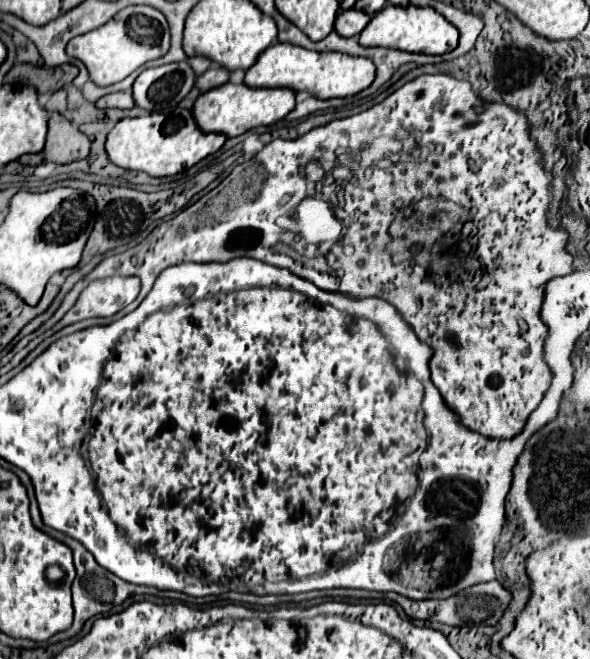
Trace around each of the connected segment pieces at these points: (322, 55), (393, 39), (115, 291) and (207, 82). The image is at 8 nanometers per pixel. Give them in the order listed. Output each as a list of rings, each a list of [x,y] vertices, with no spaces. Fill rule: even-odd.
[[[276,42],[264,54],[258,56],[256,64],[246,70],[244,84],[252,88],[292,88],[296,92],[304,90],[316,98],[346,98],[362,92],[374,82],[376,68],[370,58],[350,56],[342,52],[310,52],[302,46]]]
[[[392,6],[382,8],[368,24],[368,28],[360,34],[362,46],[386,46],[404,52],[420,52],[420,54],[446,54],[458,46],[460,32],[452,26],[440,12],[428,6]]]
[[[102,278],[90,282],[90,286],[80,294],[74,308],[54,326],[58,332],[60,328],[86,320],[86,318],[98,318],[98,316],[114,316],[124,306],[132,304],[140,294],[140,278]]]
[[[214,64],[214,66],[210,66],[202,76],[196,78],[196,86],[198,86],[202,92],[206,92],[206,90],[212,90],[212,88],[218,88],[218,86],[226,84],[228,80],[230,80],[230,70],[222,68],[222,66],[216,68],[216,64]]]

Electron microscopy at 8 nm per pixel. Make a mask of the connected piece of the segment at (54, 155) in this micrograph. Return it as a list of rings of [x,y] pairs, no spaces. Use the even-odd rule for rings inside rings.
[[[52,112],[48,120],[48,138],[42,150],[46,162],[70,164],[90,154],[90,140],[74,128],[60,112]]]

